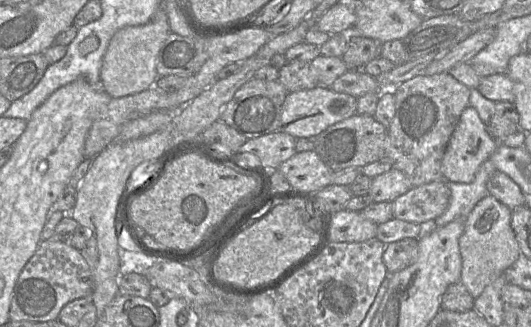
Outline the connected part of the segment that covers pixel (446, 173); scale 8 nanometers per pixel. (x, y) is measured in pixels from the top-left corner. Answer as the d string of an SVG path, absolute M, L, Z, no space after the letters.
M467 106L450 136L441 162L441 172L445 181L456 183L471 183L481 164L486 161L498 146L488 132L487 126L480 119L477 110Z

